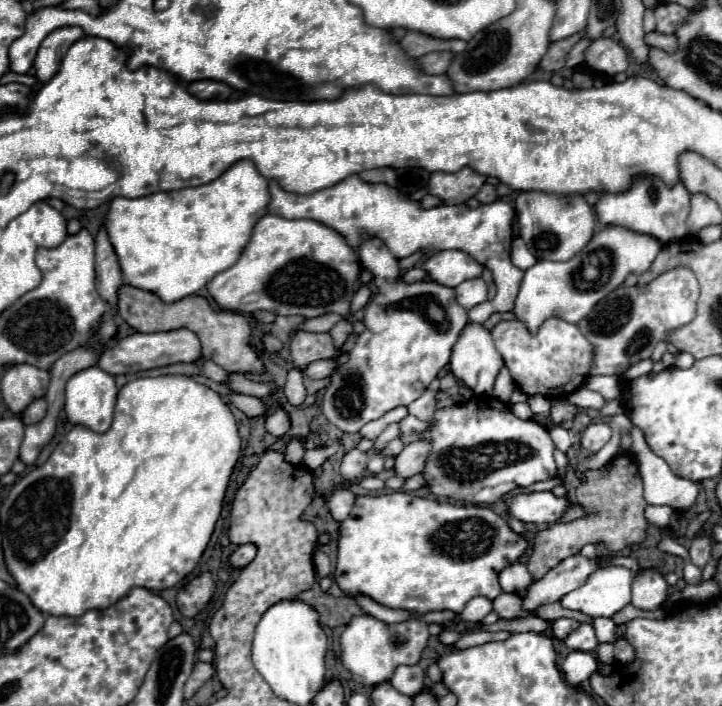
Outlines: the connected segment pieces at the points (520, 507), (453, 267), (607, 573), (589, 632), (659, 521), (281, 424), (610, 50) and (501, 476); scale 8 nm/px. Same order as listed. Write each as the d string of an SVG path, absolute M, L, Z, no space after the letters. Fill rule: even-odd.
M551 491L519 493L505 501L507 513L523 523L555 523L567 511L567 499L555 497Z
M437 251L421 265L421 269L445 287L457 287L467 279L481 277L483 271L483 267L465 251Z
M607 567L591 573L587 583L559 601L565 609L575 609L591 617L613 617L631 603L631 579L635 573L627 567Z
M583 623L577 631L573 631L567 639L565 639L569 649L577 649L577 651L595 651L597 649L597 637L595 637L595 629L589 623Z
M649 505L649 507L645 509L645 517L647 517L647 521L649 521L651 525L667 531L667 529L671 527L673 509L671 509L671 507L653 507L653 505Z
M273 409L269 415L267 415L267 431L271 435L285 435L289 431L289 417L283 409Z
M595 39L585 51L585 63L605 75L615 75L627 69L629 55L615 39Z
M475 395L467 403L435 409L433 419L425 423L407 415L401 421L401 441L409 445L421 437L433 443L423 473L427 477L427 487L435 497L485 505L519 487L529 487L557 475L553 459L555 445L549 431L533 419L523 421L515 417L511 407L495 397ZM429 425L435 425L435 429L429 431Z

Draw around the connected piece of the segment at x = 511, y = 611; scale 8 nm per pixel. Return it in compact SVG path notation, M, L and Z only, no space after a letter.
M501 593L497 599L493 599L493 611L501 619L527 617L527 613L521 609L521 597L519 595L509 595L509 593Z

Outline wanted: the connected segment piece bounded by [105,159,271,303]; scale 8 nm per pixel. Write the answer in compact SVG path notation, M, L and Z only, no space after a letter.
M243 159L207 185L177 191L159 191L137 199L115 197L105 217L105 225L109 231L109 239L115 247L115 253L119 257L125 283L145 291L153 291L165 303L173 303L187 295L197 293L217 273L229 269L239 259L243 247L251 237L253 225L257 223L257 219L267 215L269 201L271 195L267 179L259 175L259 171L249 159Z

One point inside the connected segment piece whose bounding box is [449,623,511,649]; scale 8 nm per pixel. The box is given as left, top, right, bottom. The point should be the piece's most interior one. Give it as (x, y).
(475, 636)

